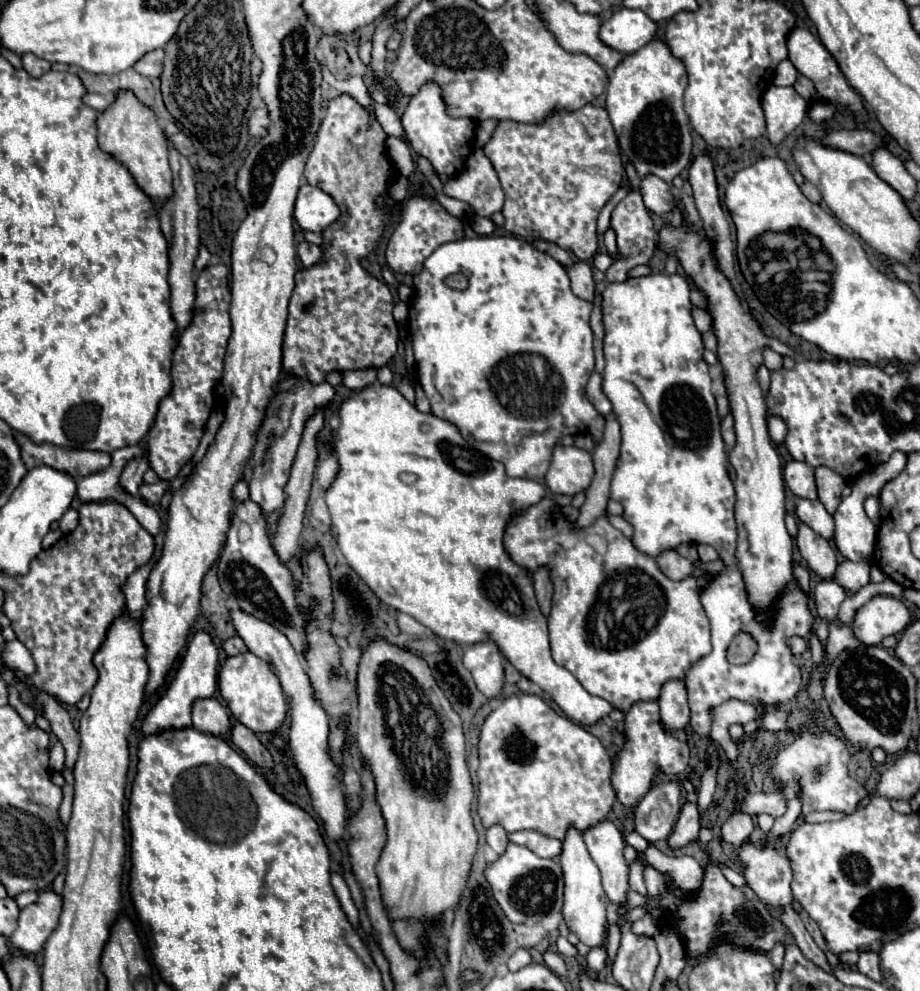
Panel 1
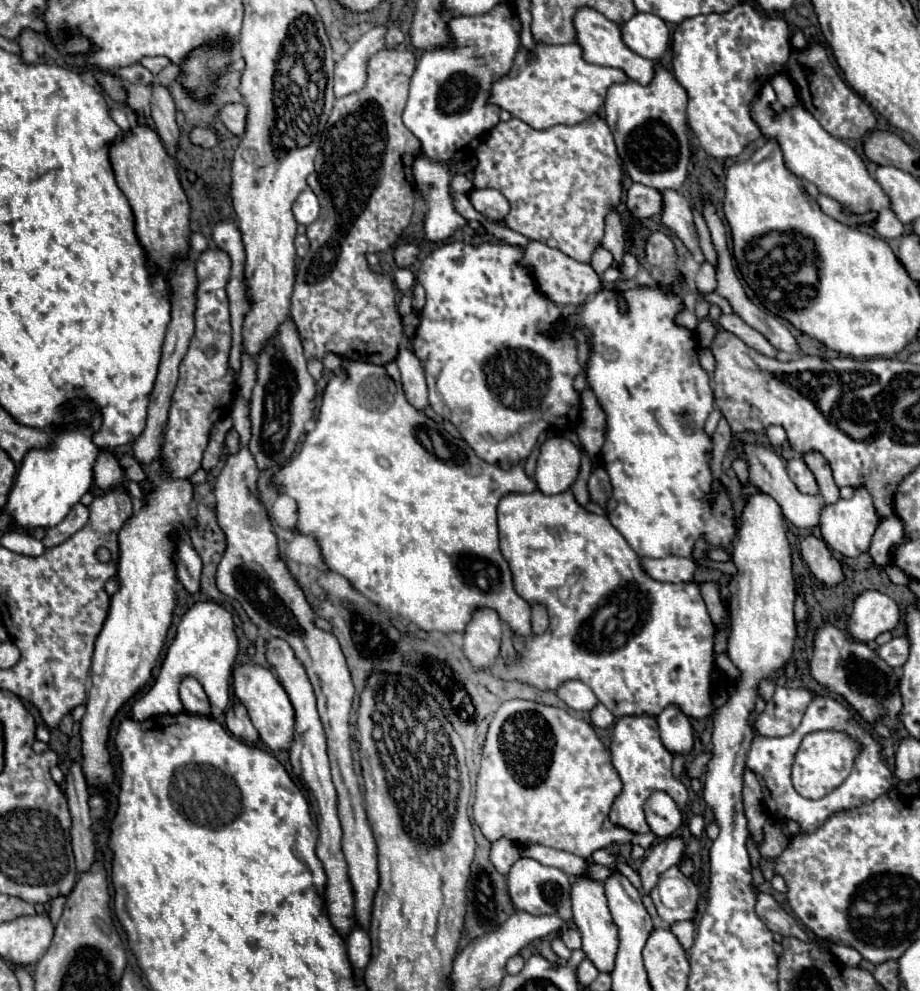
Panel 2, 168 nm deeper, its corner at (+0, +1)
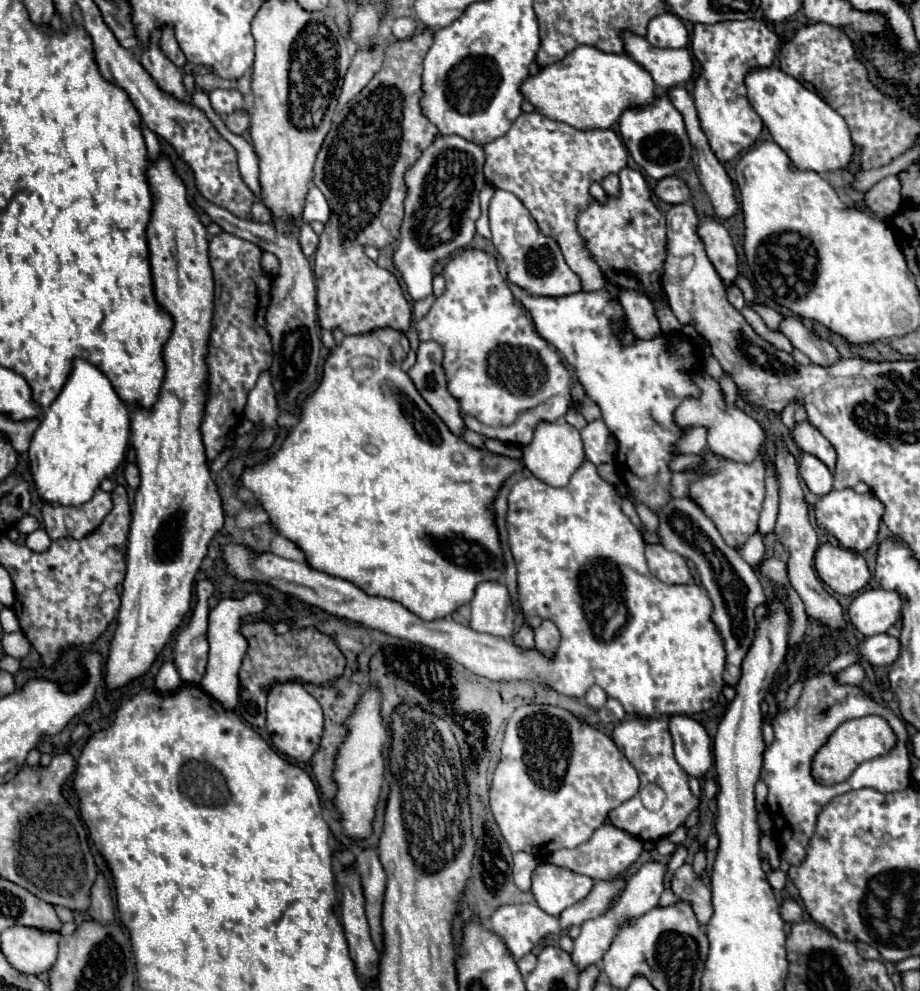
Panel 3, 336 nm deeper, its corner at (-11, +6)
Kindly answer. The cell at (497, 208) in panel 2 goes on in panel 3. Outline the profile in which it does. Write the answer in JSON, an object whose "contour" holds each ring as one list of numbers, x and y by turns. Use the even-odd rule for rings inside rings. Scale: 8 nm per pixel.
{"contour":[[495,190,489,204,489,222,493,246,501,256,505,276,511,284,523,288,531,296,567,296,581,292,581,280,575,272,571,272,571,268,567,268,559,244,539,232,533,216,515,194]]}

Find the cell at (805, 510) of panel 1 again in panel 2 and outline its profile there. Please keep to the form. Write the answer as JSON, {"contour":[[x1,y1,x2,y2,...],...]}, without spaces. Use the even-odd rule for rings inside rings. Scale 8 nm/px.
{"contour":[[744,445,742,453,740,453,746,461,748,461,748,471,750,471,750,479,754,481,754,485,758,485,764,493,768,493,770,497,774,497,778,501,778,505,782,507,784,517,800,529,812,529,818,527,820,523,820,513,824,503,820,501,820,495,804,495,796,489,796,485,790,481,786,467,784,467,784,459,778,457,772,449,764,449,758,445]]}

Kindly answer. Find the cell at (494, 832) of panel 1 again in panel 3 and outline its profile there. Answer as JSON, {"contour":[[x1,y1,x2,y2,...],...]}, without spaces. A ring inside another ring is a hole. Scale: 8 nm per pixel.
{"contour":[[519,852,513,856,513,880,519,890,523,890,523,892,531,890,531,876,533,876,537,864,539,864,539,860,531,854]]}

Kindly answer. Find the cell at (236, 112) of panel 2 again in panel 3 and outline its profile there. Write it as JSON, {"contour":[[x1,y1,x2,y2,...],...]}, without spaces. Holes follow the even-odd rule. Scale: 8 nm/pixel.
{"contour":[[211,90,209,100,211,100,213,110,219,116,231,114,231,112,243,108,243,96,237,90]]}

